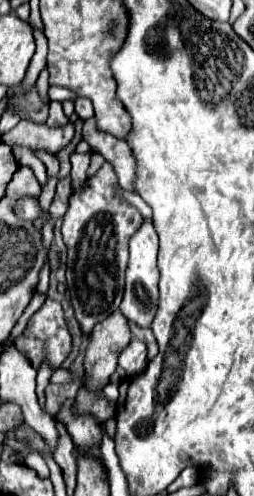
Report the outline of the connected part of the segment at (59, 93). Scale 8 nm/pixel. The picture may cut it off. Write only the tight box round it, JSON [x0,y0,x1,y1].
[48,86,77,102]

